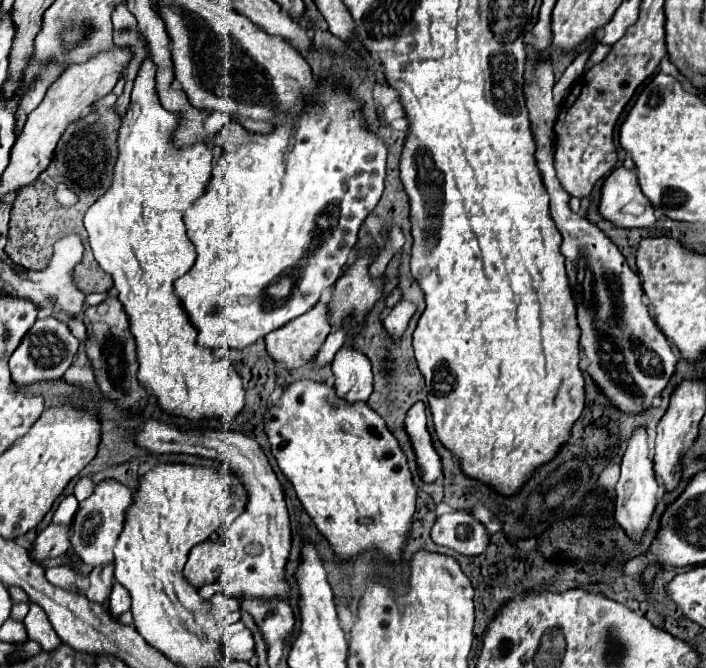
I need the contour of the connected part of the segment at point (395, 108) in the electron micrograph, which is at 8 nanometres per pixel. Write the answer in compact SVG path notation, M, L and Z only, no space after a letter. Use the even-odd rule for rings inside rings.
M392 102L392 104L384 110L384 118L386 118L386 122L392 122L392 120L396 120L396 118L406 118L406 112L404 112L404 108L402 108L400 102Z

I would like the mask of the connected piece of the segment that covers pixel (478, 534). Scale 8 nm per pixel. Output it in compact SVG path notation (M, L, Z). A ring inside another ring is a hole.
M450 512L440 516L430 532L434 544L452 548L462 556L480 556L490 536L470 512Z

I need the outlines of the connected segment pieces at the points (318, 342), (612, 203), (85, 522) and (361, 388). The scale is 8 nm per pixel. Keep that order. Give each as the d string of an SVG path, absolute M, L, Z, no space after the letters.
M316 304L306 316L298 316L292 324L278 328L266 336L266 350L272 360L282 362L286 370L302 368L308 364L322 348L326 336L330 334L326 304Z
M624 166L614 168L602 186L600 214L616 226L642 228L656 222L650 200L642 194L636 172Z
M104 480L102 484L96 486L94 494L80 502L80 508L74 516L74 522L70 526L70 546L72 552L90 566L106 566L114 562L112 548L122 532L124 520L126 520L126 510L132 504L132 490L114 482L114 480Z
M342 346L332 362L334 390L346 402L366 402L372 394L372 366L370 360L356 348Z

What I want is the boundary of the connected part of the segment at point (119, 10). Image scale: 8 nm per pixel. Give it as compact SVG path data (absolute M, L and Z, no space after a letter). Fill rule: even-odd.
M126 2L118 4L112 12L112 24L114 24L114 30L120 30L120 28L136 28L136 18L132 16L132 12L128 12L126 8Z

